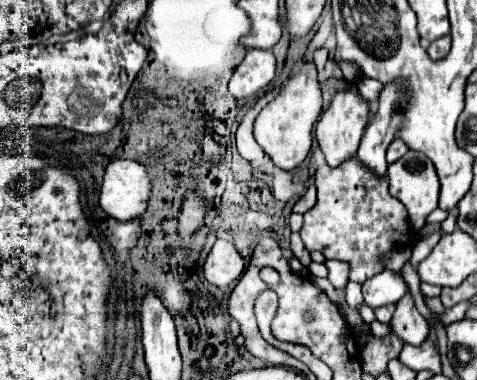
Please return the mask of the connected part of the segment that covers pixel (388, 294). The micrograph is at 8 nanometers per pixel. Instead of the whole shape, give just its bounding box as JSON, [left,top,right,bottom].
[363,270,407,308]

